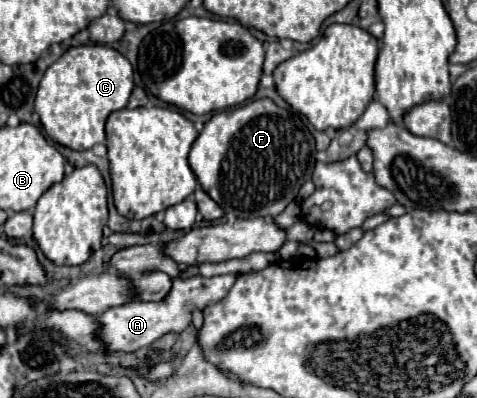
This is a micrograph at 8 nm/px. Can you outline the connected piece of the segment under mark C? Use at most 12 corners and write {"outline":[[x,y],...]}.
{"outline":[[106,45],[70,47],[34,109],[52,141],[84,151],[126,107],[132,65]]}

